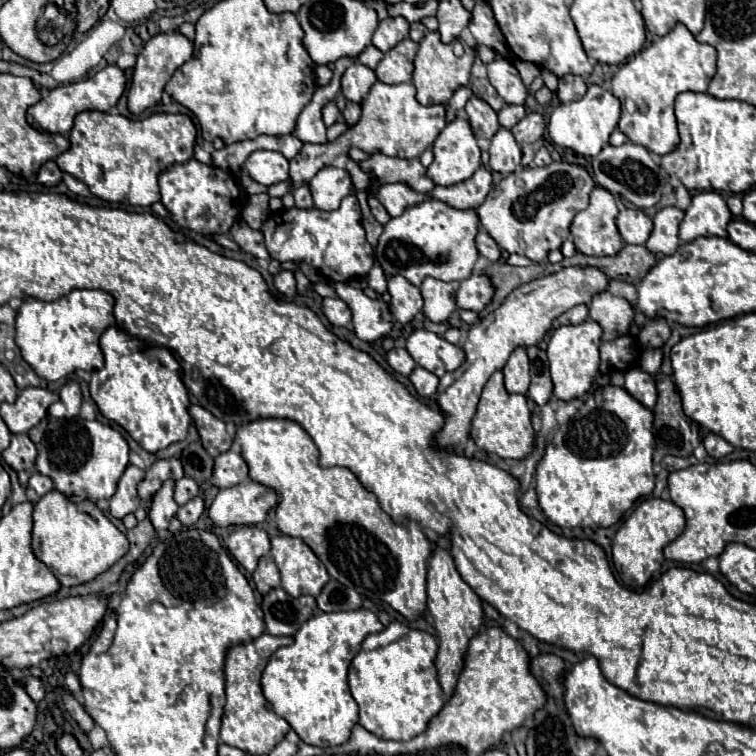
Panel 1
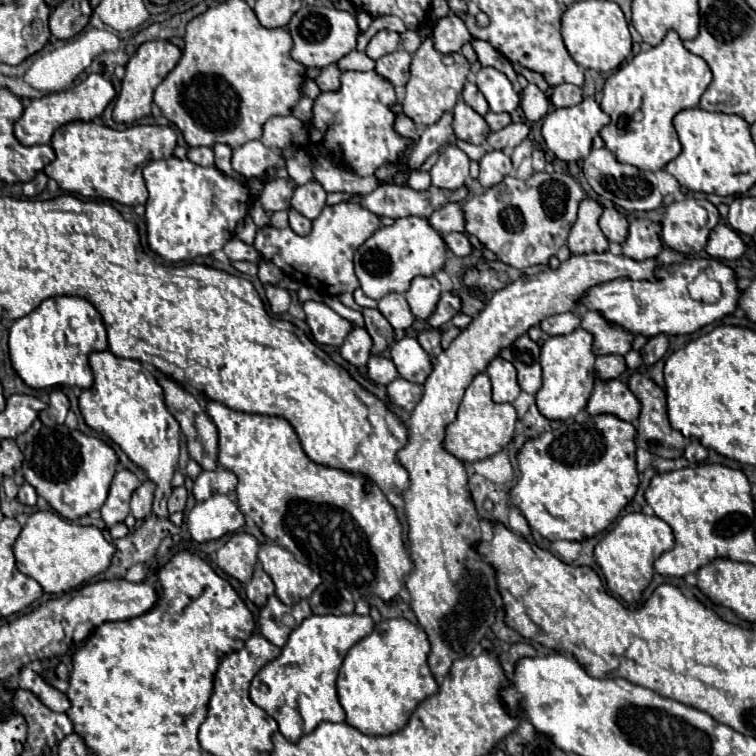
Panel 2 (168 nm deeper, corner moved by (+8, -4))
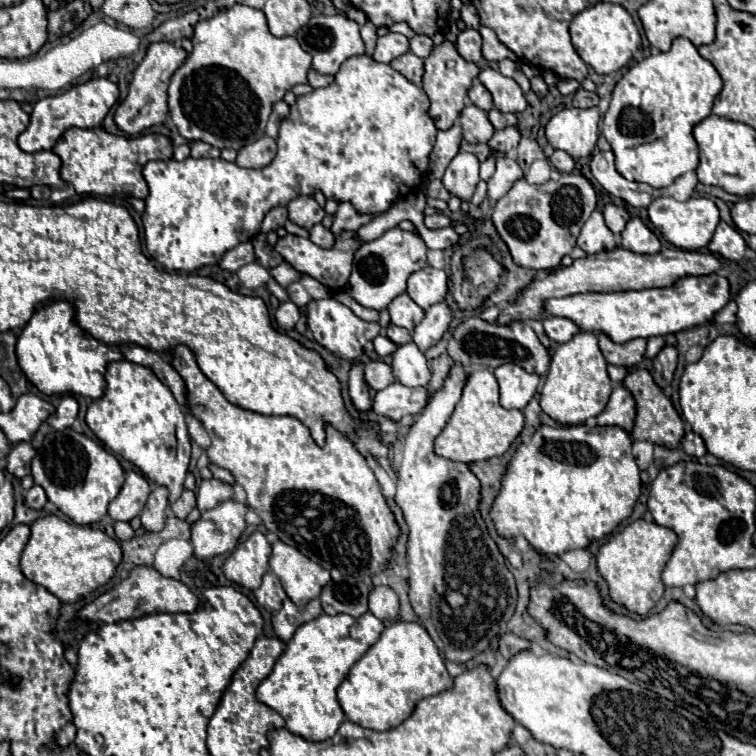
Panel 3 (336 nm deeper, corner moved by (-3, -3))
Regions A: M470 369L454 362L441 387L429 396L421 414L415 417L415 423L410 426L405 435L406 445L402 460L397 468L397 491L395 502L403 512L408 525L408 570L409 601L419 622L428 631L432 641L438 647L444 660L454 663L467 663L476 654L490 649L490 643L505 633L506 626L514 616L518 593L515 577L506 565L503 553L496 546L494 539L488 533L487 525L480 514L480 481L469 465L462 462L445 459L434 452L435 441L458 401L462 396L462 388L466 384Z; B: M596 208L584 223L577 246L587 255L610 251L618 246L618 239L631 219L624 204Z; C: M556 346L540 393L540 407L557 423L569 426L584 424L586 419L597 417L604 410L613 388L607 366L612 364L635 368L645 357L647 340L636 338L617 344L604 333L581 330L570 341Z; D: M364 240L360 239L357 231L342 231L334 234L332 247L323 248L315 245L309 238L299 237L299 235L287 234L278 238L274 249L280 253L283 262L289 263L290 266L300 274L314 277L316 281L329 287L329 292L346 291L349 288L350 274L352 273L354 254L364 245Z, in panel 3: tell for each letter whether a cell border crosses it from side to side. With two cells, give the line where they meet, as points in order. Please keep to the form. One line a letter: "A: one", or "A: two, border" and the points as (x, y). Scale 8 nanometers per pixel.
A: one
B: two, border (600, 207), (605, 225), (617, 239)
C: two, border (597, 334), (598, 348), (609, 363)
D: one

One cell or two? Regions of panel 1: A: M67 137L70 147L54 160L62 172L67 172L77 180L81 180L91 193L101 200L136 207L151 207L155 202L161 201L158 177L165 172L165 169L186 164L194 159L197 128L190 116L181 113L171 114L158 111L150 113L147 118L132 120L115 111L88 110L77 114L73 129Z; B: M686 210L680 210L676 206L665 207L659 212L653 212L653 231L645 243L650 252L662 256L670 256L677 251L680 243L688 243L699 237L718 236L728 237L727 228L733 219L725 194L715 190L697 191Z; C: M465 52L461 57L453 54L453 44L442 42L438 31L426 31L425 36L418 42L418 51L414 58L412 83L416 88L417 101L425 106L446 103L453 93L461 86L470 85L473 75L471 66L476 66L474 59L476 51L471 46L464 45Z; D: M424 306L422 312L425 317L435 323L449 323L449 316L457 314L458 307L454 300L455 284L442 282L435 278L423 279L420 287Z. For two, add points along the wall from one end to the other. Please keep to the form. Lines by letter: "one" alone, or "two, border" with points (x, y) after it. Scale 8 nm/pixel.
A: one
B: two, border (684, 210), (684, 215), (677, 230), (681, 241)
C: one
D: one

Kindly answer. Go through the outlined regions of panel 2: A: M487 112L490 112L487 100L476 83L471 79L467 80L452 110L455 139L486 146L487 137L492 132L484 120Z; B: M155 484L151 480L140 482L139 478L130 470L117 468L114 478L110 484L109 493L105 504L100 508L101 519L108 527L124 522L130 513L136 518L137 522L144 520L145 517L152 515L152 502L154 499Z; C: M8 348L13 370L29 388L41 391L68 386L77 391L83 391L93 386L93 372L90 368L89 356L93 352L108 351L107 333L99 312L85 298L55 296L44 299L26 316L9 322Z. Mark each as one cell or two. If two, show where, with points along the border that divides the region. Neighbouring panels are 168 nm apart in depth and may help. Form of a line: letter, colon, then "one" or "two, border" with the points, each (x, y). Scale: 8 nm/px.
A: two, border (460, 98), (472, 107), (483, 117)
B: two, border (142, 482), (130, 497), (130, 512)
C: one

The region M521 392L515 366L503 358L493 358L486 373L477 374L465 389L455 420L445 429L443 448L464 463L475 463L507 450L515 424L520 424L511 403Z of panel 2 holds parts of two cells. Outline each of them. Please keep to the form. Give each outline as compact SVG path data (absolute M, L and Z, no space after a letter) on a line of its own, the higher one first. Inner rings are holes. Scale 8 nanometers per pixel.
M495 357L487 365L486 373L491 379L493 402L512 403L522 392L515 366L511 362Z
M487 373L477 374L465 389L455 420L445 429L443 448L464 463L475 463L497 452L507 450L515 424L519 426L517 412L511 403L499 404L492 400L491 379Z

